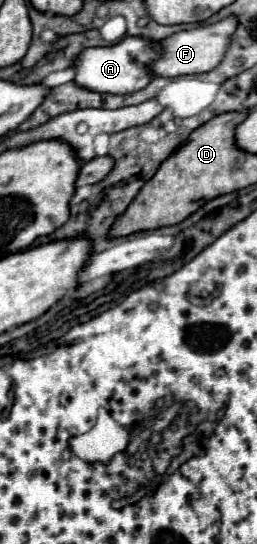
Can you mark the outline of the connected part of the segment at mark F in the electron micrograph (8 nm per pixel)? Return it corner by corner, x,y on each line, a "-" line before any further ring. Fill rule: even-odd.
226,17
214,25
180,31
180,33
174,33
174,35
158,41
158,45
162,47
162,53
158,55
156,61
150,63
150,67
148,67
150,73
158,75
158,77
180,77
180,75
198,75
198,73
212,71
222,61
224,51
228,49
228,43
230,43
230,35
236,29
236,23
238,23
236,17

